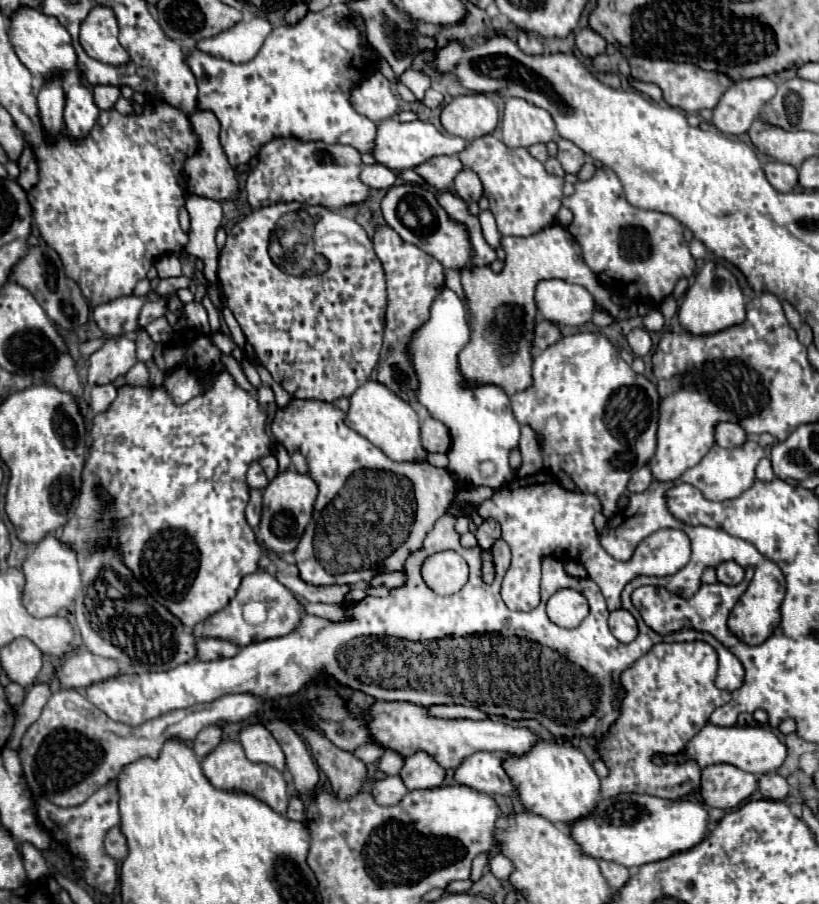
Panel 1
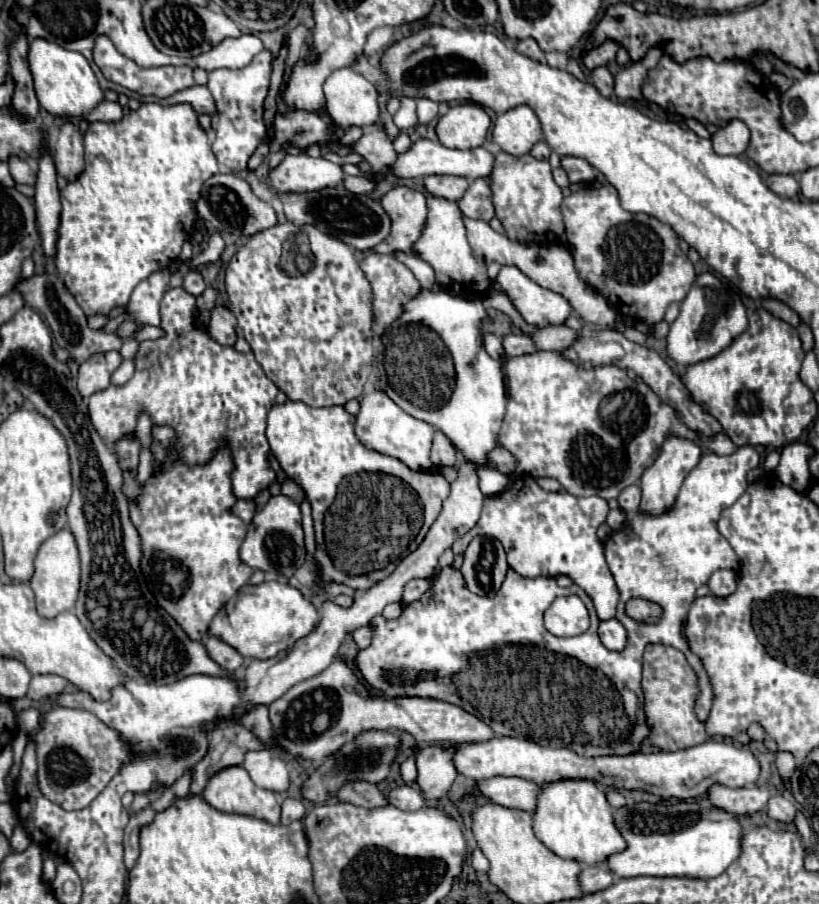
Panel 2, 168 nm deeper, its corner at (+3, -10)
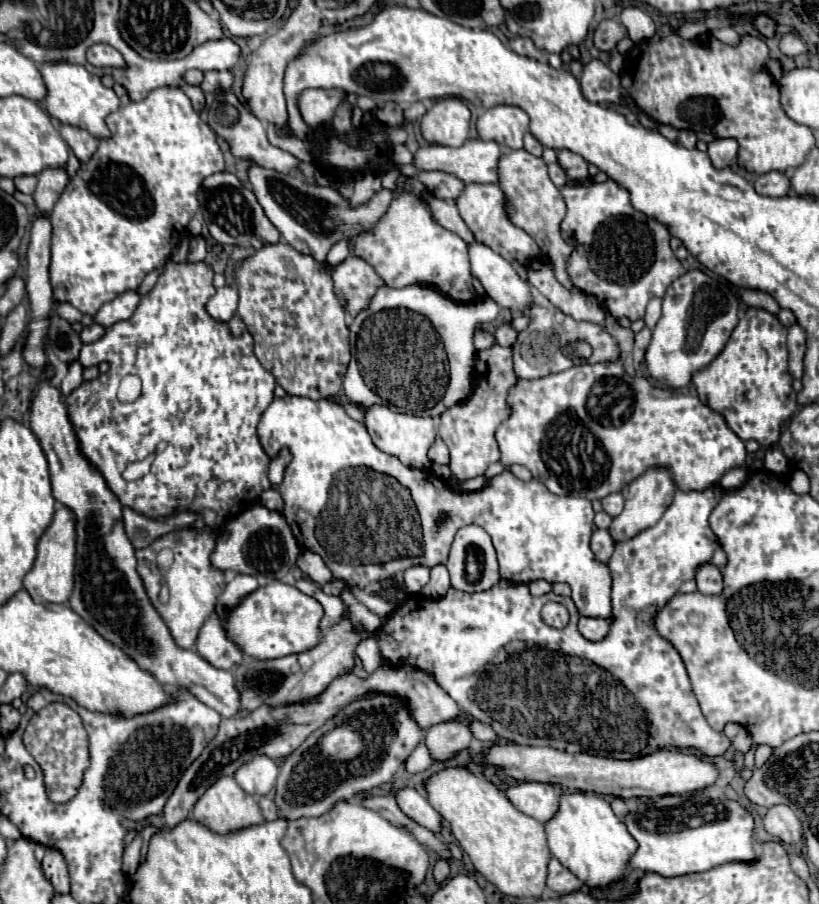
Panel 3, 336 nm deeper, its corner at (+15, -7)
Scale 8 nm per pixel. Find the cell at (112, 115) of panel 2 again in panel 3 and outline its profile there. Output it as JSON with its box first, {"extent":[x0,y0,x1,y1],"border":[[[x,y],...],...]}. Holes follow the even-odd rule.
{"extent":[60,125,98,163],"border":[[[62,125],[60,127],[60,135],[64,137],[64,141],[70,145],[70,149],[74,151],[74,155],[80,159],[80,163],[86,163],[88,159],[92,159],[98,141],[94,135],[90,135],[84,129],[76,129],[70,125]]]}

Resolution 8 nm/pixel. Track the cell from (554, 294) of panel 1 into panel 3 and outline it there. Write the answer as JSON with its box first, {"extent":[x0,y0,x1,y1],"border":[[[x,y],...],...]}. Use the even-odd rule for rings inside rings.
{"extent":[468,241,532,313],"border":[[[474,241],[468,245],[468,259],[472,277],[482,283],[486,295],[494,299],[500,307],[516,313],[532,303],[528,281],[522,281],[512,263],[506,261],[502,255]]]}

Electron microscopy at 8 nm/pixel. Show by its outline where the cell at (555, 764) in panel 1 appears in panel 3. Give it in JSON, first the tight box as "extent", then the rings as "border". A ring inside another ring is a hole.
{"extent":[546,793,638,887],"border":[[[594,793],[562,795],[558,813],[546,823],[546,837],[550,853],[588,887],[608,887],[622,881],[628,873],[628,861],[638,847],[624,821],[614,815],[610,803]]]}

